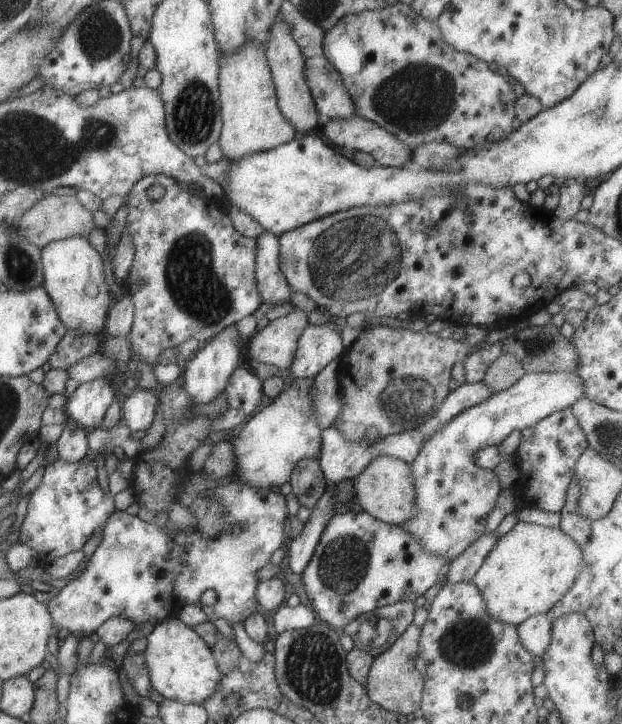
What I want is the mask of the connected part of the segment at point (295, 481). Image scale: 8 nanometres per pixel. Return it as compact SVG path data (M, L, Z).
M318 457L299 458L291 470L288 480L291 490L301 506L313 510L315 502L325 490L325 479L319 466Z

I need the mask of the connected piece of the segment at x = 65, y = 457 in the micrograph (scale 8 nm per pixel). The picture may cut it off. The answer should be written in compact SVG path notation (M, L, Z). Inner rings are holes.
M65 417L61 434L55 443L55 454L57 459L63 462L79 462L83 457L89 455L87 450L87 431L81 428L77 422Z

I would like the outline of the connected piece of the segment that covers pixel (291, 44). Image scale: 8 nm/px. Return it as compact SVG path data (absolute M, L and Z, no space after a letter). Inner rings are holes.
M279 13L275 15L275 20L269 28L269 38L267 38L267 46L265 51L267 66L269 67L273 88L277 95L277 108L281 112L281 116L291 124L291 128L295 130L297 136L316 131L317 111L309 92L309 87L305 84L305 61L301 56L299 46L295 44L295 40L291 38L289 26L281 20Z

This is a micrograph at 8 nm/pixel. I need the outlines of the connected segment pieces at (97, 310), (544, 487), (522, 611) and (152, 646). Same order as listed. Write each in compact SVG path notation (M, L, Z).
M71 236L67 240L56 240L41 249L42 287L65 330L79 334L102 337L105 319L113 301L104 281L103 260L83 236Z
M571 407L552 412L537 424L521 429L519 433L519 444L511 459L519 472L516 483L523 482L525 502L529 501L545 512L560 512L565 504L567 486L574 476L574 466L587 447L587 438Z
M517 521L506 534L496 540L493 548L487 552L483 564L473 574L471 582L481 592L489 616L516 627L531 615L546 613L573 586L575 578L581 572L581 564L581 548L559 527L547 528Z
M171 616L156 623L145 638L147 644L143 656L149 680L163 699L201 705L213 694L221 680L221 672L210 647L194 630L181 624L176 616Z

